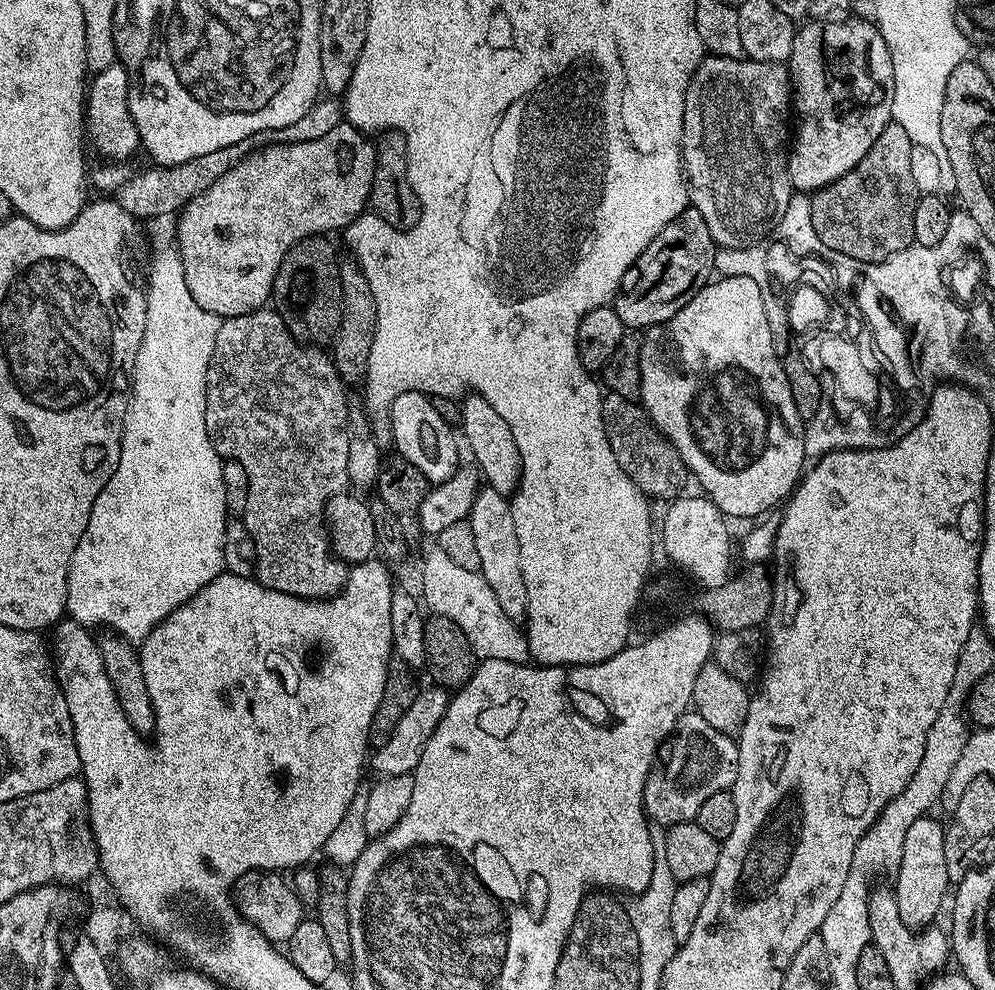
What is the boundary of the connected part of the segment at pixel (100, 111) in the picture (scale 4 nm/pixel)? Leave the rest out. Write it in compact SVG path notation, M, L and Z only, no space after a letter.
M115 62L106 70L95 73L86 88L86 103L84 106L86 121L86 140L96 147L96 152L108 162L124 162L127 156L132 156L140 148L138 126L130 118L128 105L128 72L124 65Z

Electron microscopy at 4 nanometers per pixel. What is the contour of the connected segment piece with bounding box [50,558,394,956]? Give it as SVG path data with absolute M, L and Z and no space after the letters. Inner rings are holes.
M373 558L370 560L364 560L360 564L351 565L348 580L344 583L344 589L341 590L336 596L330 596L327 598L305 598L302 596L291 596L285 592L279 592L273 588L267 588L262 586L259 580L252 576L235 576L232 572L227 570L215 576L211 582L202 590L198 590L198 594L194 594L194 598L190 598L186 601L178 610L174 610L163 620L162 623L154 629L151 634L139 645L138 651L140 654L140 661L142 662L142 674L146 674L146 690L150 690L150 702L154 706L154 714L156 715L154 721L154 727L156 727L156 748L151 748L146 741L140 740L140 732L137 729L130 726L130 722L126 722L126 714L122 714L122 706L118 706L118 698L114 694L114 690L110 686L110 678L106 678L106 666L102 662L102 654L100 653L100 645L92 637L87 627L83 624L79 624L78 621L71 618L64 618L55 625L54 634L50 640L50 655L54 661L54 667L56 669L56 680L60 684L62 694L66 698L66 706L70 710L70 718L72 719L72 725L74 726L74 742L78 746L78 758L80 759L80 766L82 769L82 776L92 776L90 782L84 782L88 787L88 808L100 808L100 818L116 818L116 822L108 822L108 824L116 824L116 832L124 832L124 840L132 840L132 824L138 824L138 822L144 822L144 828L148 830L140 830L136 834L134 840L136 846L134 848L148 848L148 856L164 856L166 852L194 852L199 860L202 860L202 874L200 874L200 880L198 880L198 890L193 892L183 892L182 894L174 894L171 898L163 900L163 905L167 908L164 918L170 922L171 926L162 926L152 922L147 925L147 933L155 937L157 941L168 941L170 947L178 950L186 940L190 947L200 947L203 954L214 954L215 956L221 955L224 948L228 945L228 939L231 936L245 936L248 931L252 929L252 923L245 920L241 915L239 909L235 903L232 903L231 894L229 891L222 892L222 886L220 882L226 878L228 872L240 872L244 868L248 868L248 864L283 864L288 870L299 870L309 863L308 859L312 855L319 853L323 849L324 843L330 834L333 833L337 827L338 822L342 821L342 816L346 814L346 810L350 807L350 802L353 801L356 791L361 788L362 780L360 775L363 774L364 768L366 772L366 757L370 752L370 737L372 735L372 723L374 722L374 714L378 710L378 702L382 702L382 694L384 693L384 687L386 686L386 678L388 677L388 665L390 663L390 657L393 655L394 649L392 646L392 631L390 630L390 602L392 601L392 594L394 591L394 576L393 573L388 573L390 570L389 565L385 563L383 559ZM60 644L64 644L64 648L68 648L68 652L60 652ZM80 644L84 644L84 652L76 652L76 648L80 648ZM315 644L320 644L320 652L324 657L320 660L320 668L316 668L311 672L308 669L308 660L304 655L311 650Z

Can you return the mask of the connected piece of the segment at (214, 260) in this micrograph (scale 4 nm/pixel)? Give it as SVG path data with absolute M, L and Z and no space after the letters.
M341 122L338 126L334 126L334 130L322 134L322 138L314 138L314 142L269 143L269 148L264 148L261 152L253 151L238 166L234 166L222 178L218 178L218 182L214 182L214 186L210 186L210 190L202 190L202 194L198 194L186 207L180 209L176 220L176 246L180 249L182 270L186 274L186 286L190 290L194 302L198 302L198 306L202 306L203 310L213 312L214 315L221 318L245 316L256 312L269 303L272 283L278 274L278 266L284 255L290 250L290 246L294 246L306 236L323 237L325 234L332 234L328 232L334 231L335 228L343 230L354 223L359 216L365 215L372 195L372 183L376 169L376 144L368 141L364 136L367 135L361 129L355 128L353 124Z

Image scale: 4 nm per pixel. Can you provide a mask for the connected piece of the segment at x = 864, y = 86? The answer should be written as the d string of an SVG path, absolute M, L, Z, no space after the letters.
M871 19L804 22L797 27L792 53L786 61L794 93L794 112L800 115L800 133L795 133L788 153L788 173L797 193L811 194L833 184L842 174L854 170L874 146L878 134L892 120L894 66L886 38Z

